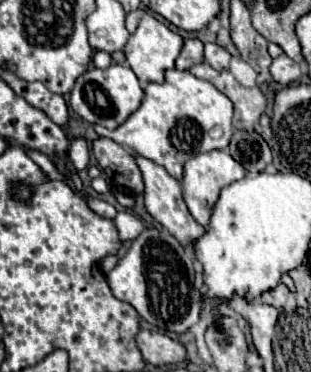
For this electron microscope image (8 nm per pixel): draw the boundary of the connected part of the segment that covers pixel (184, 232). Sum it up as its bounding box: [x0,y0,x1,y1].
[134,153,204,249]

